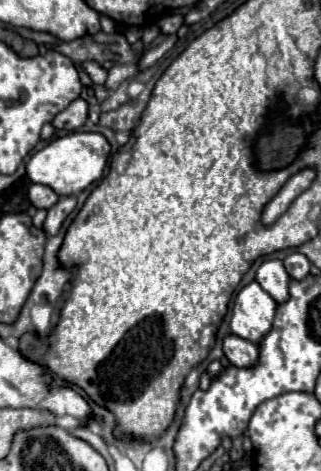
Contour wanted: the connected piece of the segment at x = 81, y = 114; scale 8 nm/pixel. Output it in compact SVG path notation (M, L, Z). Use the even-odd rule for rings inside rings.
M77 98L73 100L63 112L59 112L55 118L53 118L53 126L57 130L77 130L79 126L83 126L83 122L87 120L87 102Z

